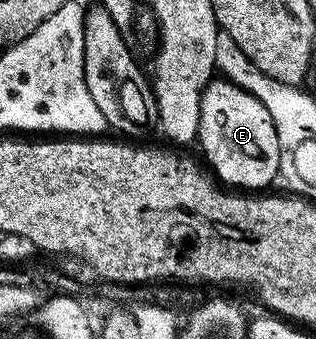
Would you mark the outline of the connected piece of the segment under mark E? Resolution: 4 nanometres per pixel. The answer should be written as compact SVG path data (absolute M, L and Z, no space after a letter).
M212 80L203 89L197 146L203 149L207 157L206 165L210 173L224 187L259 192L262 186L280 177L281 148L273 116L269 116L265 104L261 104L257 96L245 92L232 82Z

